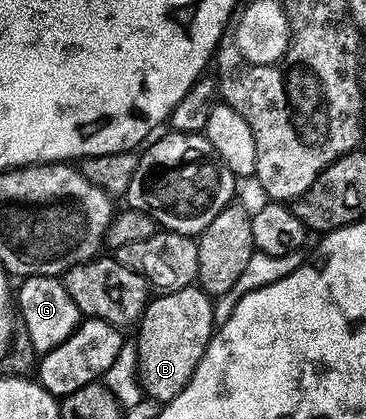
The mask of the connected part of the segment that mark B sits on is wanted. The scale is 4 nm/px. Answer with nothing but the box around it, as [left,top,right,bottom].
[137,286,216,402]

